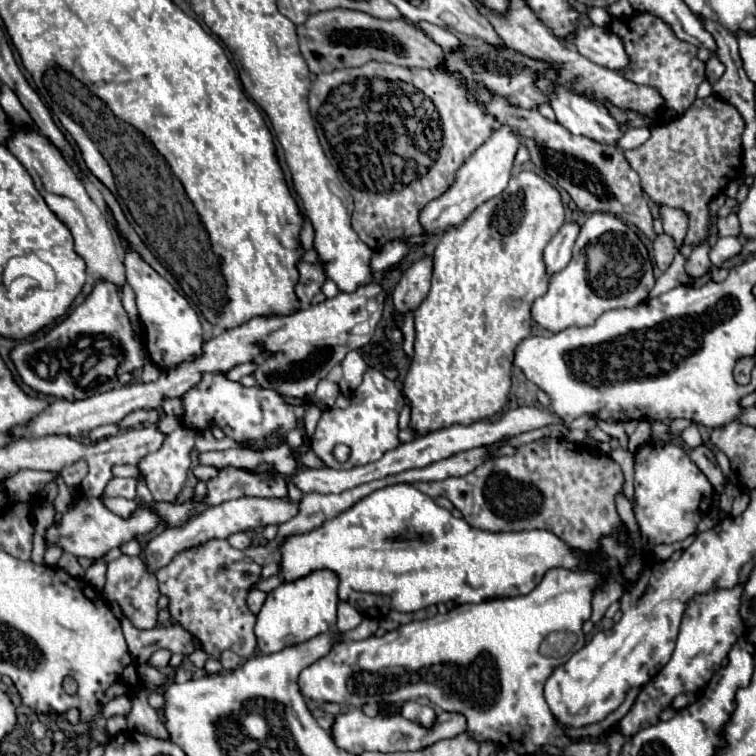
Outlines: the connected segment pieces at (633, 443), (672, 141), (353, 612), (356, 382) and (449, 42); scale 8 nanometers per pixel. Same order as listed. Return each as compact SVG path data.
M639 421L636 431L631 436L629 436L628 450L631 453L635 453L640 448L640 446L650 441L649 438L650 429L644 429L644 424L642 422L640 423Z
M708 96L706 100L694 100L694 104L680 116L680 120L670 120L666 124L654 124L650 128L652 136L646 140L634 153L624 153L632 170L638 172L642 180L644 194L658 206L672 206L680 208L688 214L688 234L686 242L698 242L706 238L710 216L708 216L708 202L724 192L724 188L738 180L742 176L742 132L746 128L746 122L742 120L742 114L722 100L720 96Z
M348 602L338 604L338 622L336 622L338 632L348 632L356 628L360 622L362 622L362 616L356 608L352 608Z
M348 352L344 362L342 362L342 380L338 382L342 392L348 394L348 392L354 392L356 386L360 386L362 382L362 376L368 370L368 364L364 362L364 358L358 354L358 352Z
M418 22L418 26L442 48L442 50L454 50L458 48L462 42L448 30L448 28L442 28L442 26L434 26L434 24L428 24L428 22Z

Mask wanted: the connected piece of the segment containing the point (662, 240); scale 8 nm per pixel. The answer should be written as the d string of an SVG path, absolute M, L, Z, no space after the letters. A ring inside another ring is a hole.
M660 234L654 240L654 256L656 256L656 266L664 272L672 260L674 260L676 248L674 248L674 240L668 234Z

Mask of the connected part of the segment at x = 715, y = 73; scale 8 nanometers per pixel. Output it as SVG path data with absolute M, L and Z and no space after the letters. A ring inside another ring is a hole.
M716 54L706 62L706 78L708 78L708 82L710 84L714 84L720 76L724 74L724 66L722 66L722 62L716 58Z

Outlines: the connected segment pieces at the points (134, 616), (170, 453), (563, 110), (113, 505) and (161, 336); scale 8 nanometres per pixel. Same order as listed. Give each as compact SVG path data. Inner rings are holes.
M120 556L118 560L112 560L106 570L106 586L104 596L118 602L124 616L140 630L150 630L158 626L158 582L154 572L148 570L142 558L138 556Z
M178 426L178 438L176 438L176 432L172 432L168 442L164 442L164 446L158 452L148 454L140 460L140 464L138 464L140 474L146 478L146 484L156 500L160 500L160 502L176 502L178 500L178 496L186 484L190 466L192 466L190 452L194 448L194 438L196 438L196 432L192 428Z
M538 80L536 88L550 92L550 106L556 112L558 122L572 134L580 134L600 144L612 146L616 146L624 136L622 126L604 108L596 106L588 98L572 94L564 86L558 86L554 92L552 84L546 80Z
M104 496L102 502L104 502L104 506L108 510L112 510L118 516L128 516L136 508L136 502L134 500L126 500L126 498L110 498L110 496Z
M124 240L122 248L126 250L126 280L136 292L136 304L140 322L144 324L144 344L150 362L162 370L168 370L184 360L192 360L202 350L202 326L196 310L158 272L154 272L138 254L134 254L134 250L130 250Z

